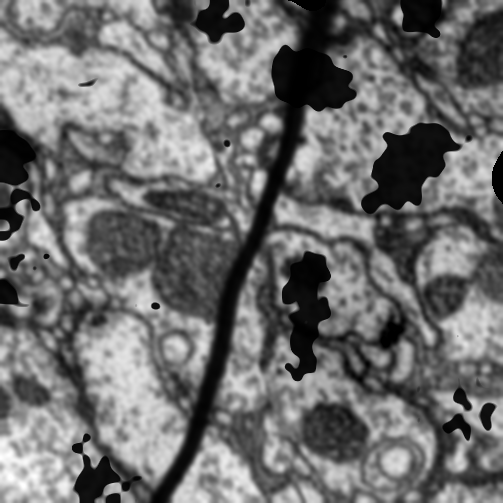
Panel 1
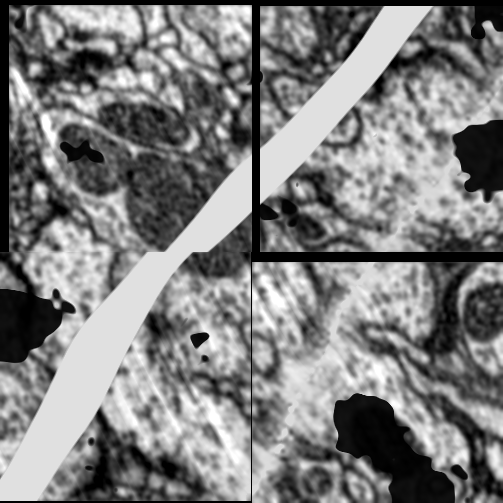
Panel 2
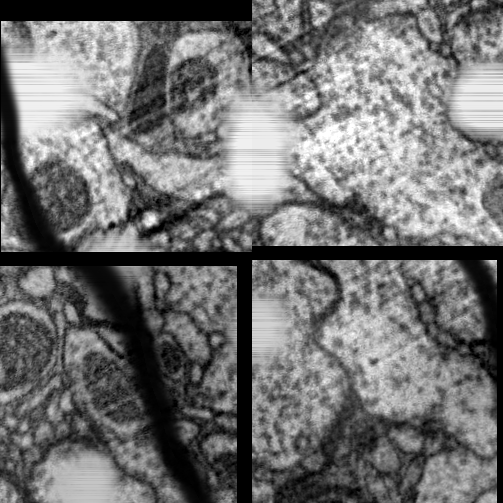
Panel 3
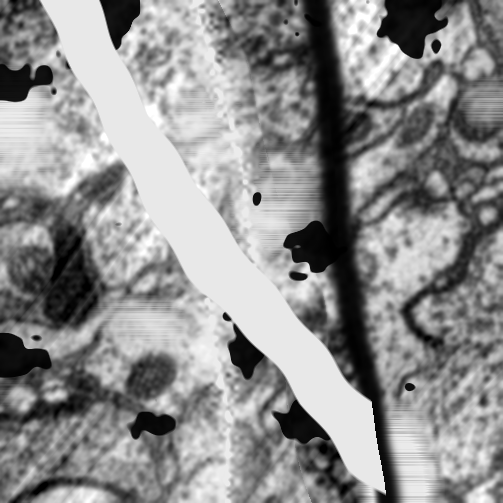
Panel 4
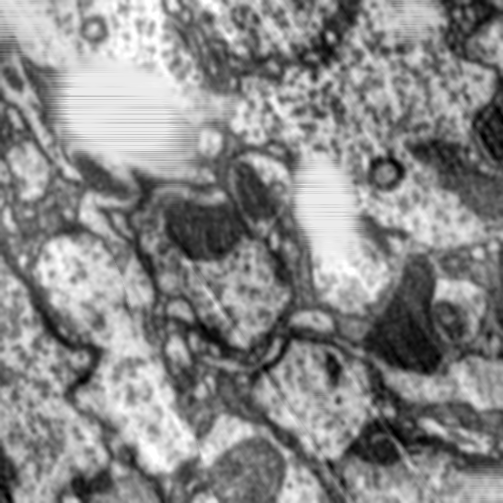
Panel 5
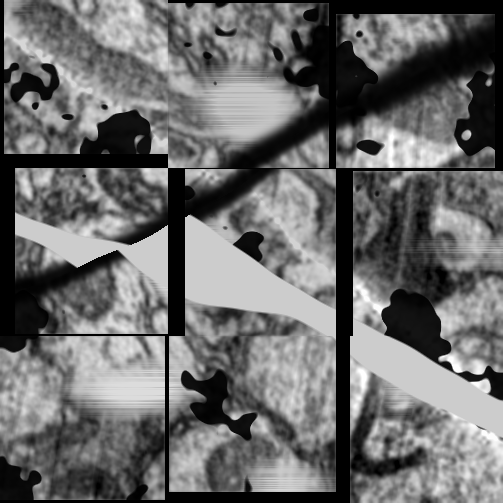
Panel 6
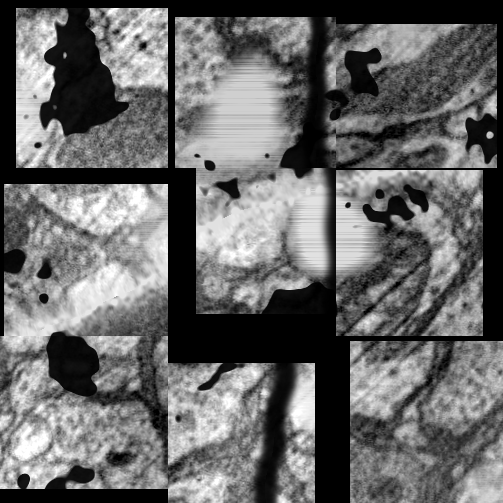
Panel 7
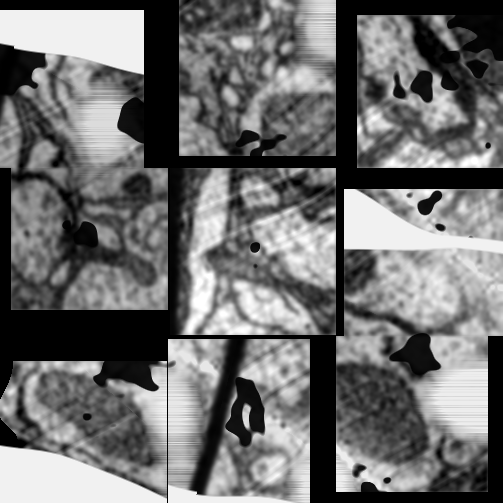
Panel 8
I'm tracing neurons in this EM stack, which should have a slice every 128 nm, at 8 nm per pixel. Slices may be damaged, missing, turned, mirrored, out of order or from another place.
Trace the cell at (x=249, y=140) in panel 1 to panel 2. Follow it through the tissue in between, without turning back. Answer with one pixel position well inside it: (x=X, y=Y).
(x=231, y=96)

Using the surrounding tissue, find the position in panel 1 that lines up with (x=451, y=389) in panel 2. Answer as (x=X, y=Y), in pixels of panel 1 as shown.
(x=401, y=373)

